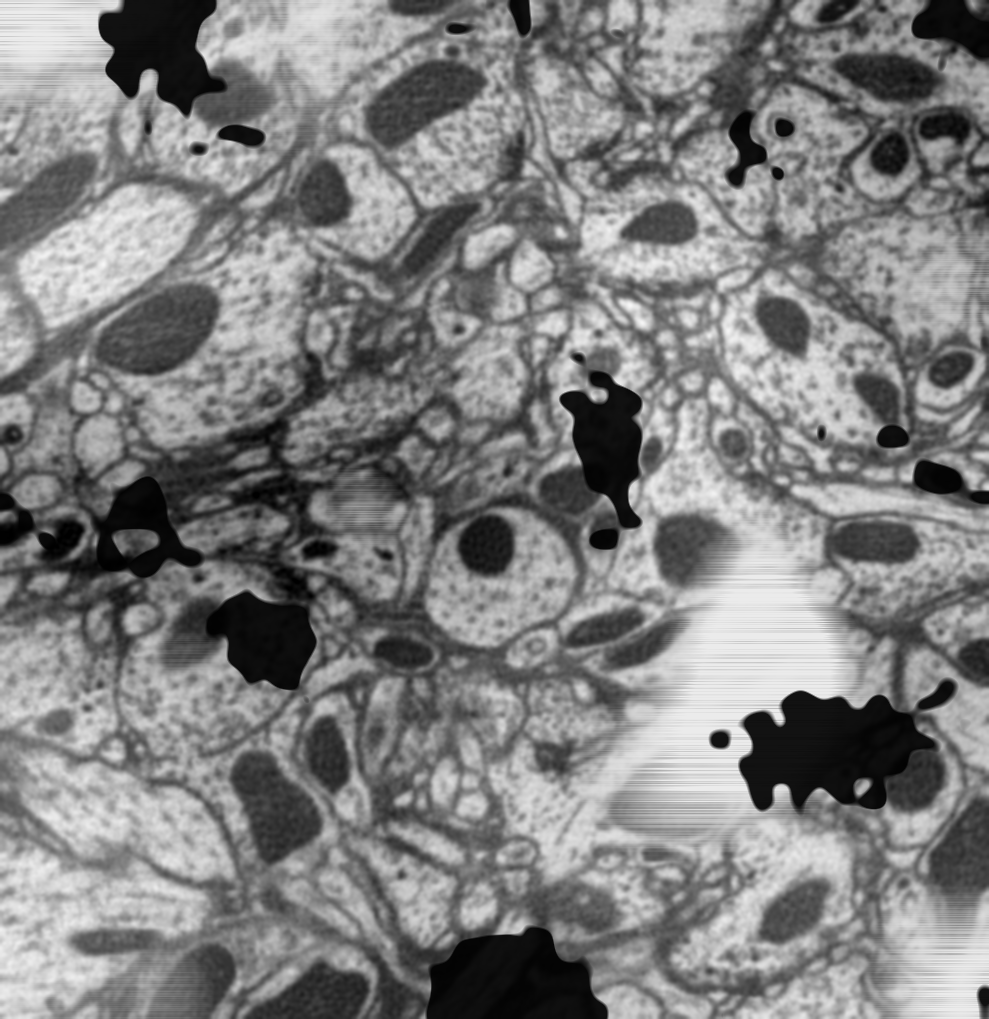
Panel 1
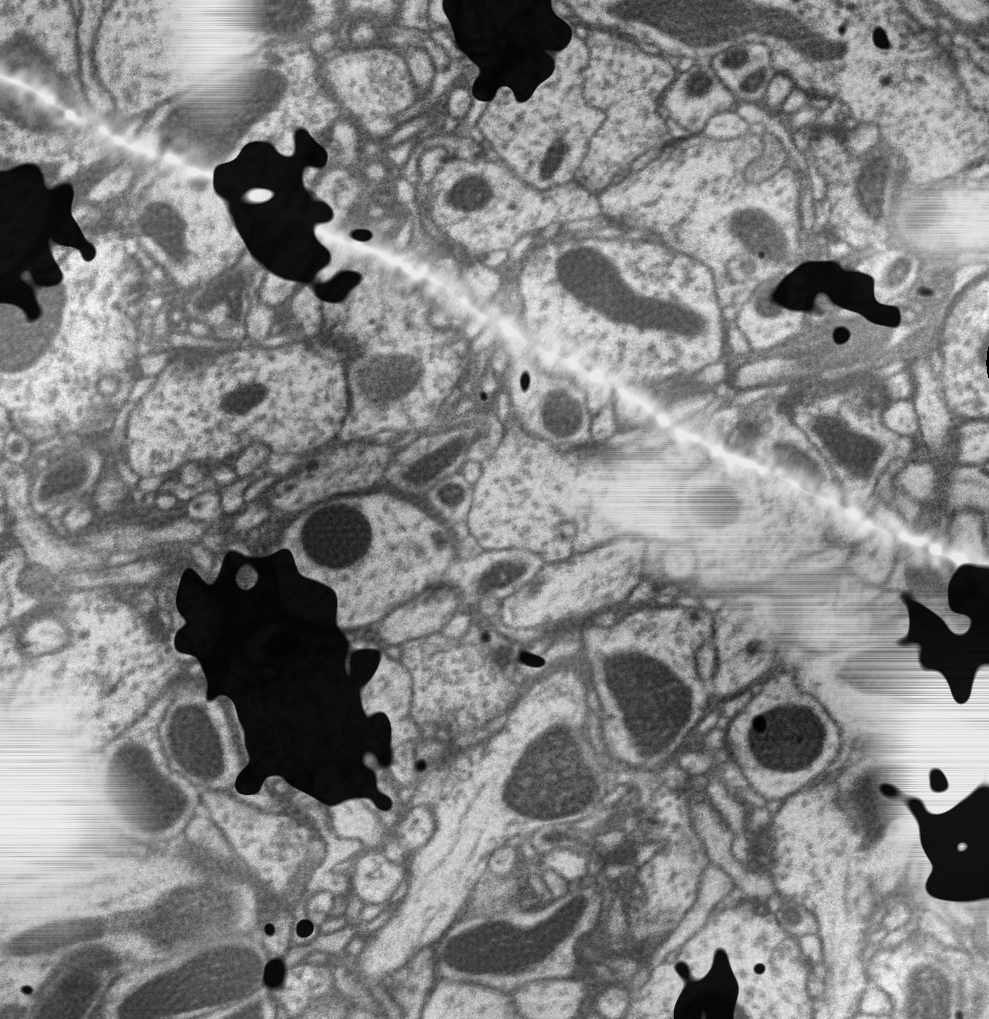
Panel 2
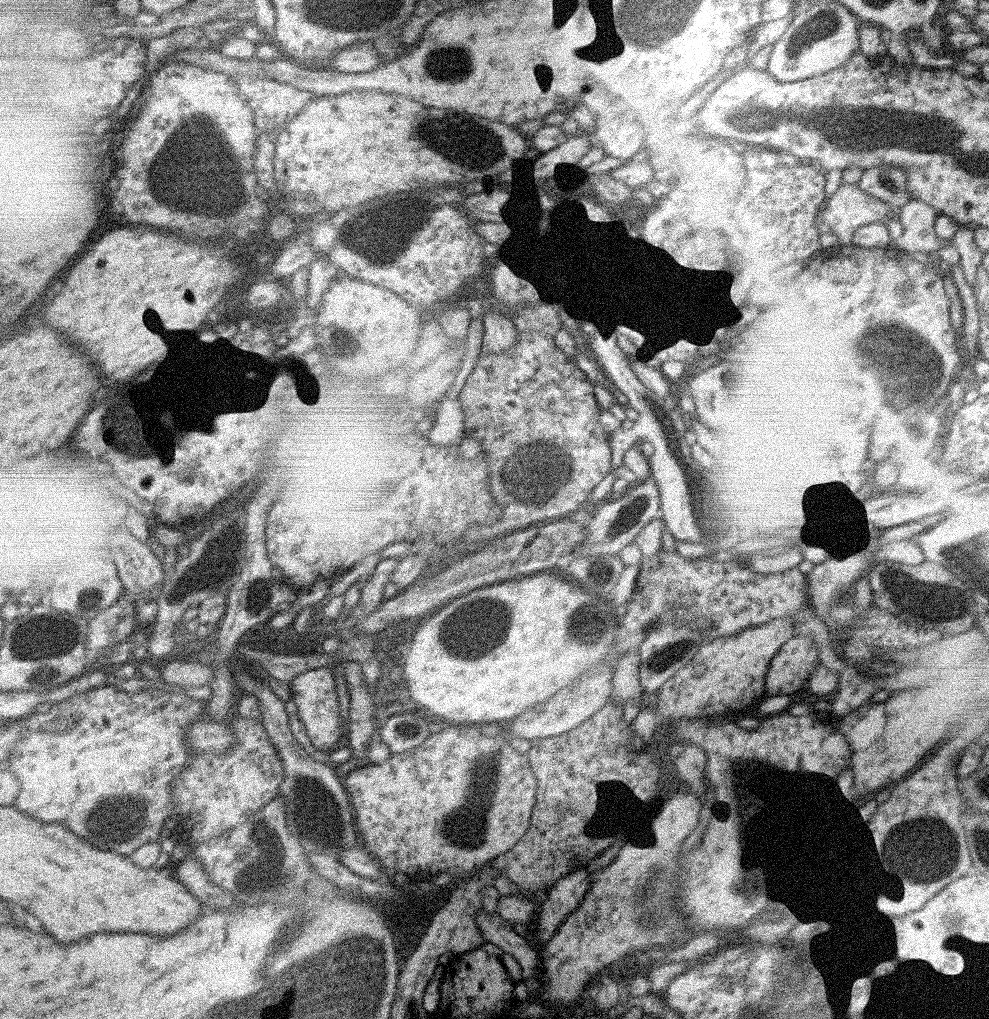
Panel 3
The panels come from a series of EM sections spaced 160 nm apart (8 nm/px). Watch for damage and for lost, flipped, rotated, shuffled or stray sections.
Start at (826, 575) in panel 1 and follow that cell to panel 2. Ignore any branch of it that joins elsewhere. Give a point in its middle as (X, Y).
(679, 562)

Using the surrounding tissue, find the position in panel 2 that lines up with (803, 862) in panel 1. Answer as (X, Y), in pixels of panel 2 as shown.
(693, 822)

